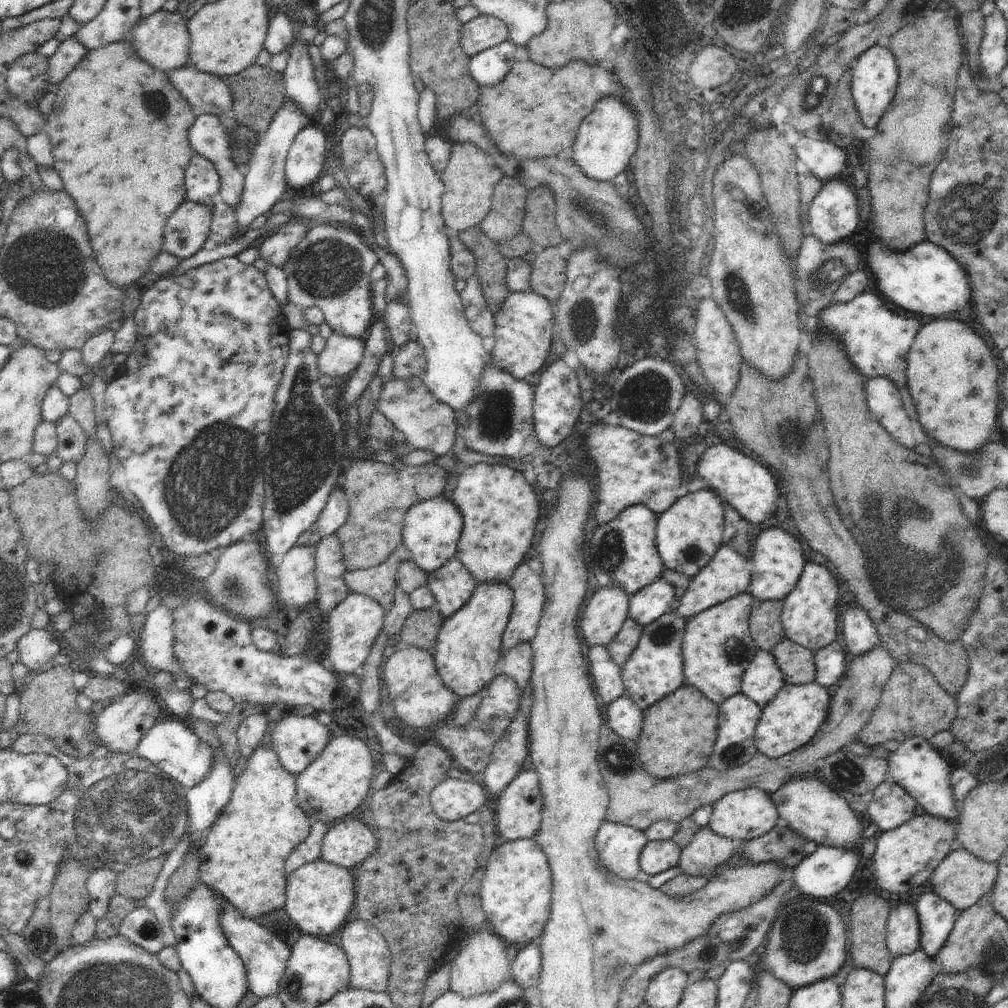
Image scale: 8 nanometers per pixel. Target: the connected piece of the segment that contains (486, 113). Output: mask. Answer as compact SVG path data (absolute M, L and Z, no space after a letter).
M528 59L516 61L498 84L481 87L477 100L477 118L485 126L487 135L493 140L495 147L509 159L557 157L560 152L573 146L580 123L593 111L598 100L606 95L616 95L627 106L632 106L627 93L609 66L588 64L576 59L561 69L553 69Z

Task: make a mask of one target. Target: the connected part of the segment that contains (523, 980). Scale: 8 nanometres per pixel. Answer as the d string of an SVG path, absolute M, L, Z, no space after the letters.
M540 937L518 949L516 958L509 970L511 978L523 989L536 986L540 974Z

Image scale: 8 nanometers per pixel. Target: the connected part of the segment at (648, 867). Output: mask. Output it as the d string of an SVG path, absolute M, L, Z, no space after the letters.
M672 840L648 841L639 856L641 877L648 879L654 874L666 872L679 864L681 848Z

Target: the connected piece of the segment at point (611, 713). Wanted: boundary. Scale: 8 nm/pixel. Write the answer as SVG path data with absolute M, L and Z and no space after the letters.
M622 695L607 708L607 726L623 739L636 741L642 732L644 712L631 699Z

